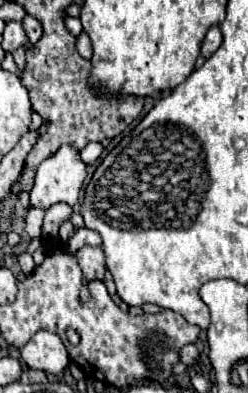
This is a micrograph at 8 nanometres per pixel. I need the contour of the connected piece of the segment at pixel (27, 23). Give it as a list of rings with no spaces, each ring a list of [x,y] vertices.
[[[25,16],[23,18],[23,28],[25,28],[25,34],[27,34],[27,38],[29,38],[31,44],[35,44],[41,38],[41,34],[43,34],[41,24],[33,16]]]

